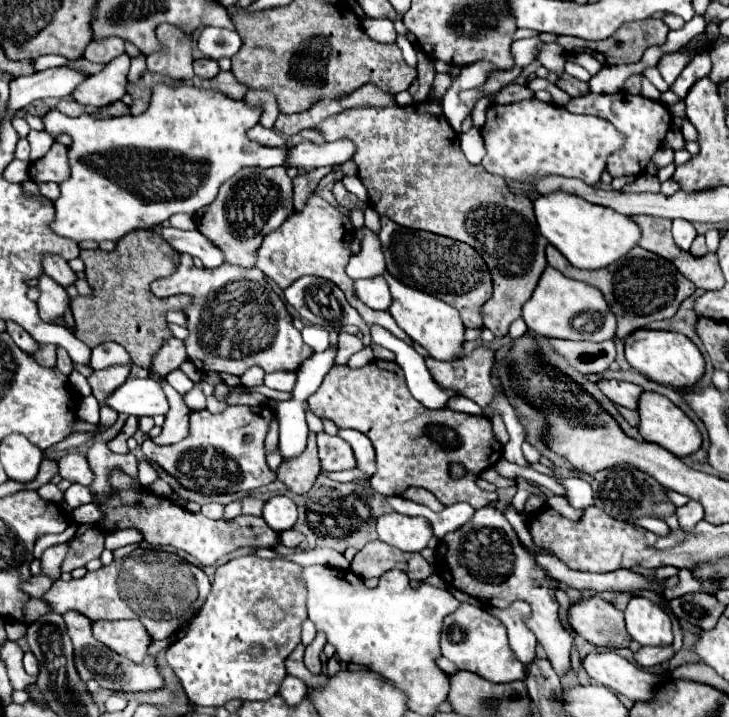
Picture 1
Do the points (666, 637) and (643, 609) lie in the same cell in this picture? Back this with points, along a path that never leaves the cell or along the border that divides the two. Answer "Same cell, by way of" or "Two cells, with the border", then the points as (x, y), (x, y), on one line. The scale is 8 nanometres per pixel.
Same cell, by way of (654, 631)

